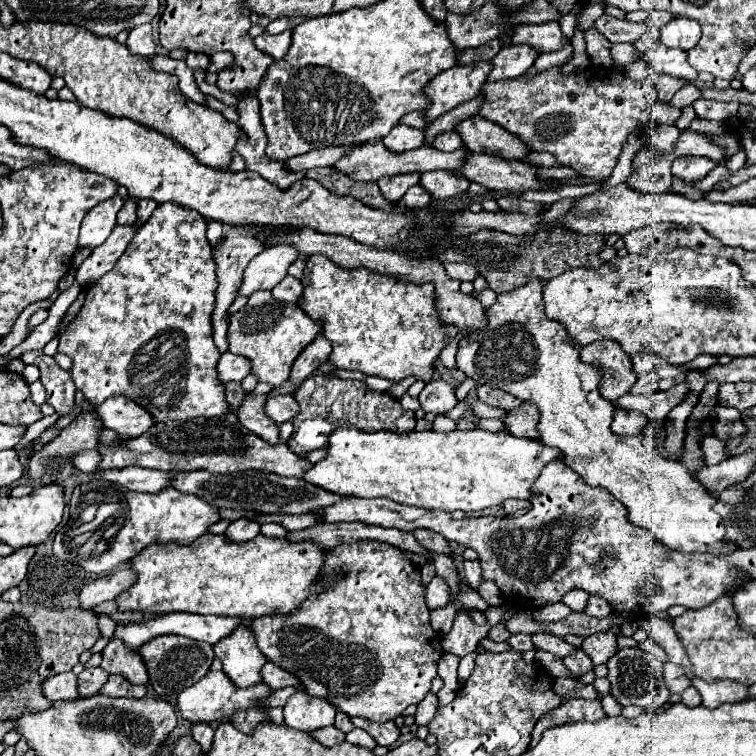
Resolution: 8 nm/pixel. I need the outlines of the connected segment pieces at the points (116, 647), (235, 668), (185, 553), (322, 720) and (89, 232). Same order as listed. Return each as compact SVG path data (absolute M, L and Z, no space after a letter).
M111 639L109 645L103 649L103 661L101 667L109 675L121 675L133 685L147 685L147 669L139 657L137 651L127 651L125 645L119 639Z
M235 629L231 637L223 637L223 641L217 641L213 645L213 651L221 659L223 671L235 685L249 687L261 681L259 669L267 659L257 649L255 637L249 629Z
M205 533L189 545L149 545L137 553L129 567L135 571L137 581L131 589L125 589L117 599L117 609L141 611L141 613L171 613L187 611L199 615L223 615L223 617L263 617L275 613L291 613L307 599L311 593L317 593L315 587L319 569L323 565L323 549L313 543L289 543L287 539L273 539L257 535L251 541L235 543L227 535Z
M299 689L283 709L285 709L285 725L289 729L297 729L305 733L333 725L337 713L337 709L327 699L311 697L303 689Z
M119 195L99 203L97 207L93 207L83 223L81 223L81 233L79 233L79 247L89 247L95 249L97 245L101 245L111 231L117 225L117 213L123 207L123 199Z

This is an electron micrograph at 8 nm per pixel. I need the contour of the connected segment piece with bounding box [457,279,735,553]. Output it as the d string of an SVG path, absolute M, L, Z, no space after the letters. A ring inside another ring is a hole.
M531 279L531 283L497 295L497 301L485 311L487 327L475 331L471 337L459 341L457 367L467 373L477 385L487 383L491 387L503 389L521 401L533 401L541 417L537 423L539 437L543 445L557 447L563 451L563 461L577 471L589 485L605 487L615 499L619 499L627 511L629 521L649 529L663 545L681 551L707 551L707 553L729 553L735 549L733 543L725 543L725 529L721 517L713 511L715 497L709 495L689 471L679 461L669 461L661 457L653 445L643 437L619 437L611 431L611 417L615 405L601 397L599 393L599 369L579 361L579 343L571 339L567 329L559 321L551 321L543 311L543 285L547 281Z

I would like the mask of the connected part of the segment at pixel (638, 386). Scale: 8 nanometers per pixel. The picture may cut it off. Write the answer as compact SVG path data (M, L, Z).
M641 373L637 375L637 383L631 387L630 393L633 395L651 394L651 385L657 385L657 375L655 373Z

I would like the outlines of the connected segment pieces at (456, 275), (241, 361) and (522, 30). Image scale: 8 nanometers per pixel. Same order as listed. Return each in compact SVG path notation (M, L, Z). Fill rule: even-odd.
M445 263L445 271L451 279L457 279L457 281L475 281L475 277L479 275L475 267L467 263Z
M231 351L223 353L219 363L217 363L217 373L219 373L219 381L227 383L227 381L241 381L243 377L249 375L251 363L247 361L247 357L241 355L233 355Z
M549 21L543 25L519 25L513 29L513 43L527 43L533 49L537 49L539 53L551 53L551 51L559 51L567 45L571 45L571 41L561 33L559 23Z

